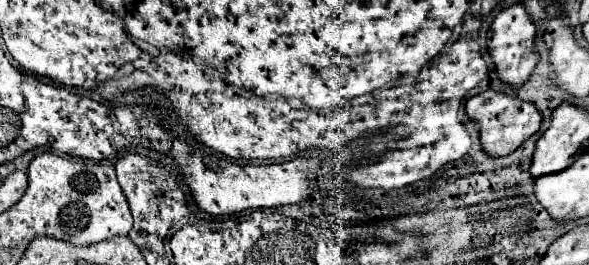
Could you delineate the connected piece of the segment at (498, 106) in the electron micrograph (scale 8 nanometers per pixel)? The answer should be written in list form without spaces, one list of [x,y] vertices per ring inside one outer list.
[[[481,92],[467,100],[465,104],[467,116],[479,122],[481,132],[481,146],[489,156],[505,156],[519,148],[523,140],[527,140],[531,134],[535,134],[541,128],[543,116],[537,110],[533,102],[525,102],[517,96],[509,96],[503,92]]]

